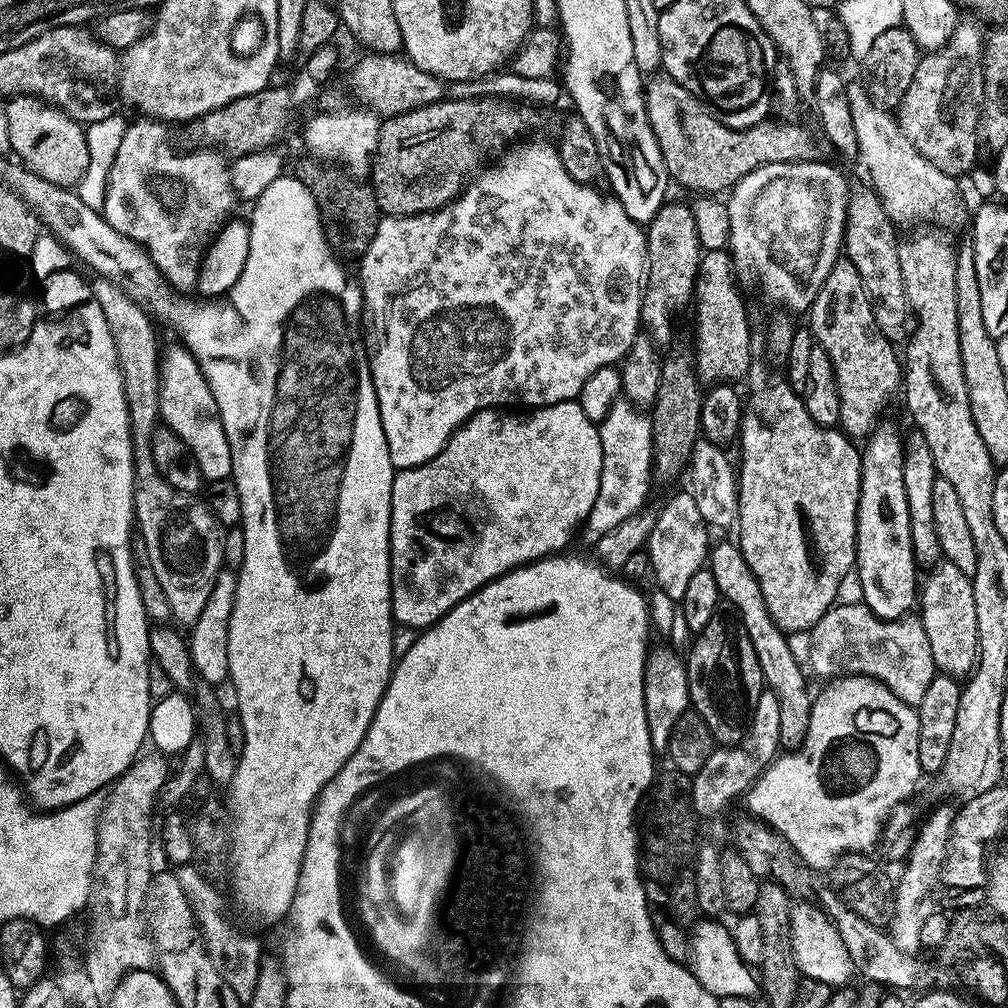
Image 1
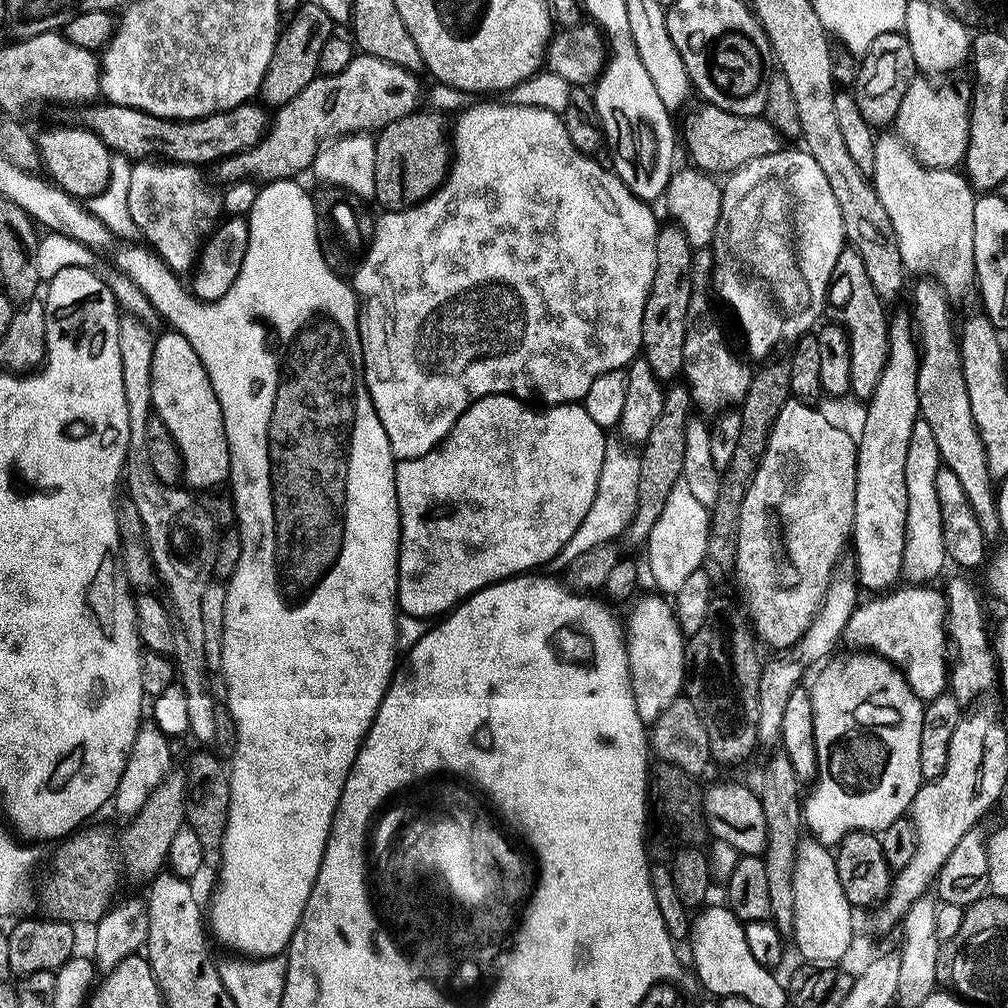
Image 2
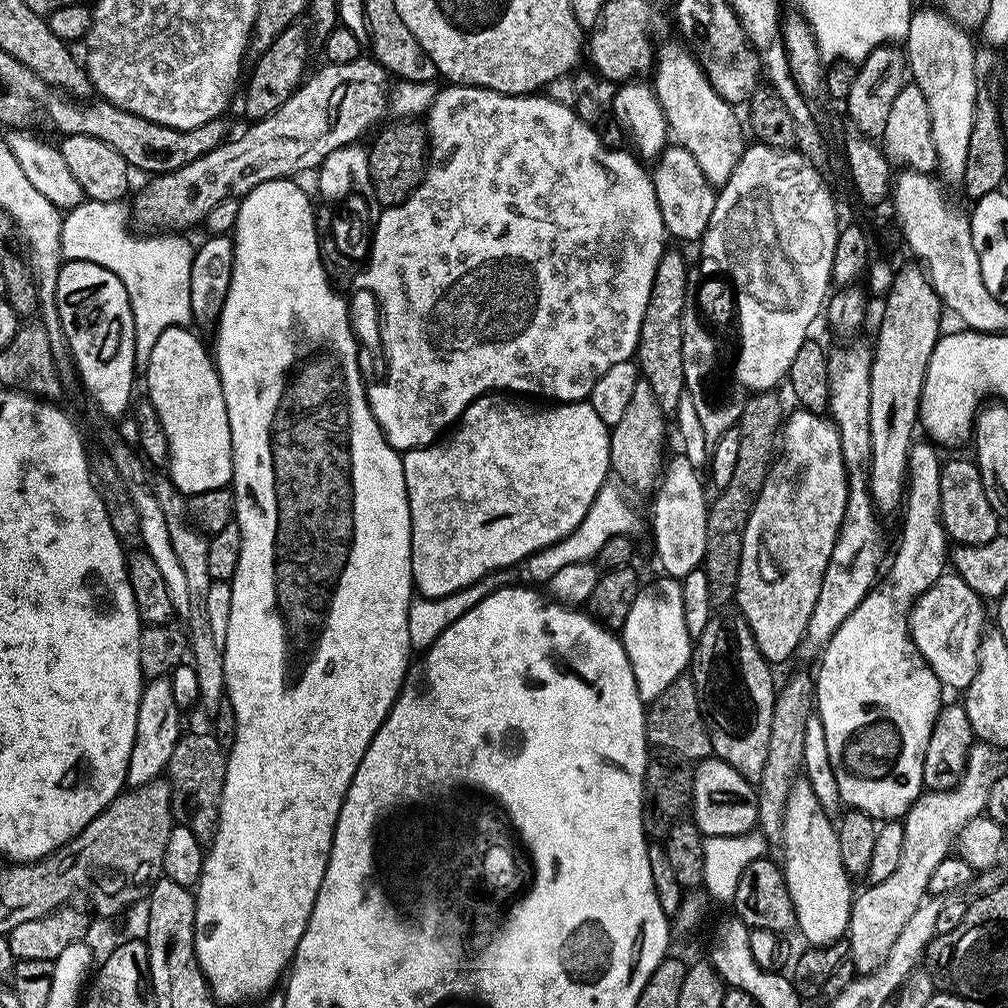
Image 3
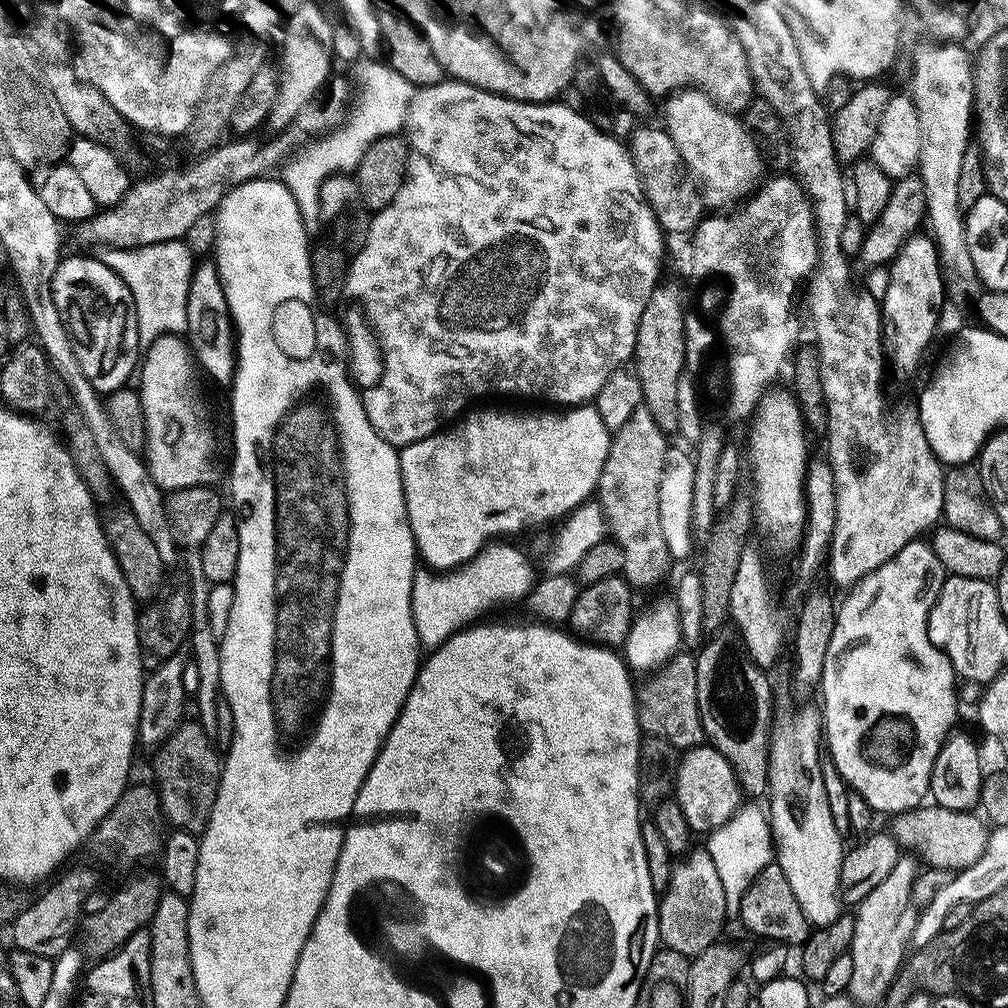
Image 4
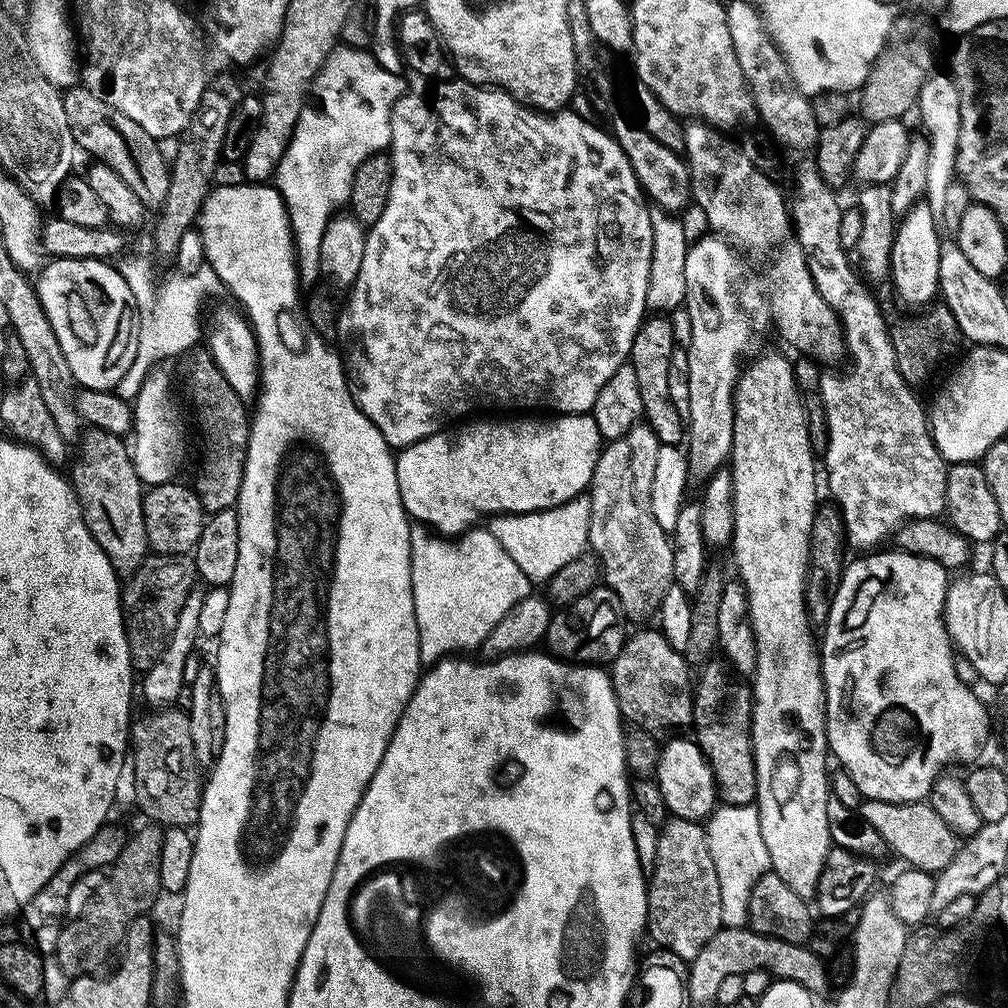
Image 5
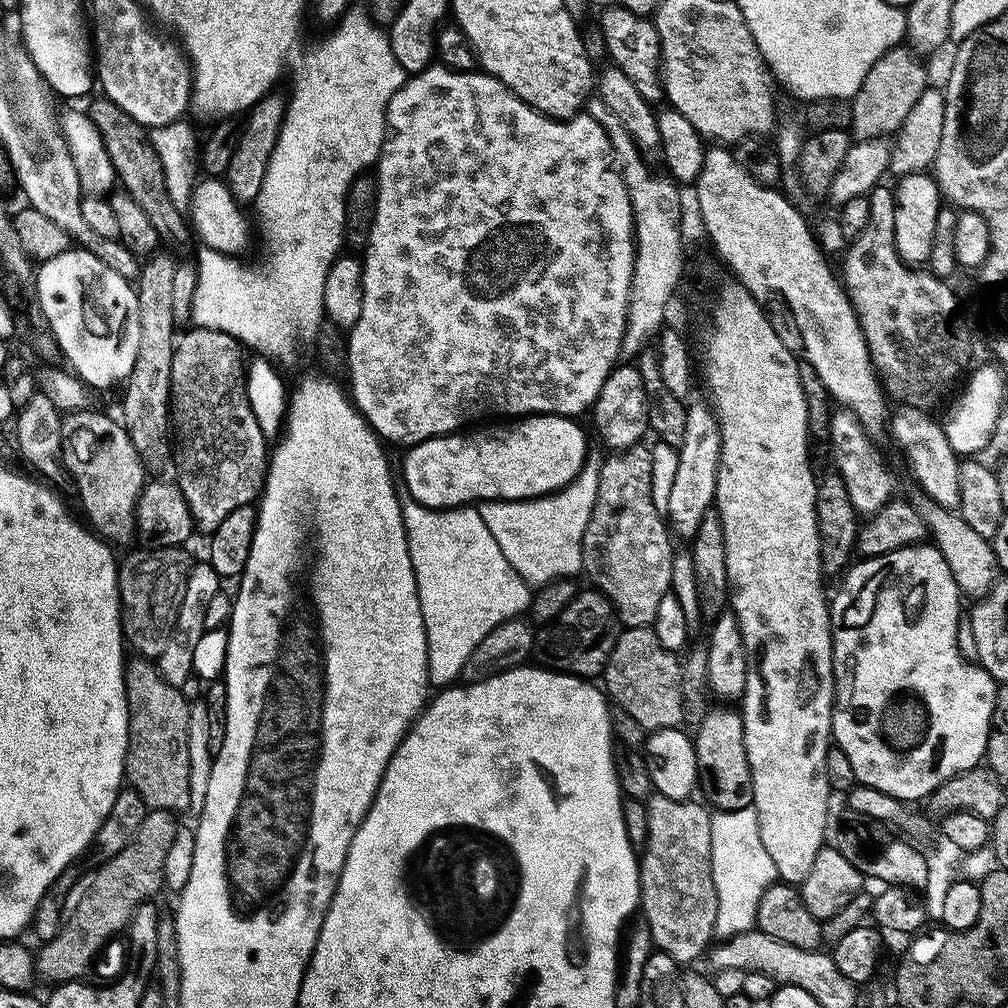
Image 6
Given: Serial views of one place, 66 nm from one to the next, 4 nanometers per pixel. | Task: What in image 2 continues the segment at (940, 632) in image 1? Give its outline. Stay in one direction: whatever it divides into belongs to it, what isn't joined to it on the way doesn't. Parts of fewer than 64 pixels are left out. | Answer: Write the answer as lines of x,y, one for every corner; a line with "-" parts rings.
952,580
946,587
948,597
948,626
951,639
960,647
960,665
954,668
954,695
961,702
968,702
983,692
988,692
998,684
998,661
993,641
988,641
988,632
984,629
984,608
980,605
980,596
968,580

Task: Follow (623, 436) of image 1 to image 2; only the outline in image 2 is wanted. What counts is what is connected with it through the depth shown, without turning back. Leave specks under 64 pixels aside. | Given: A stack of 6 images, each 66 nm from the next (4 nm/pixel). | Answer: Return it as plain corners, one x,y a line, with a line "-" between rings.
614,442
608,444
601,480
598,482
597,497
590,507
590,514
586,514
586,522
582,522
578,534
570,538
570,546
566,546
566,550
562,550
562,554
558,554
558,558
554,561
555,567
560,567
560,570
566,570
574,562
578,562
582,554
590,554
590,550
598,546
619,541
636,516
641,457
631,447
620,444

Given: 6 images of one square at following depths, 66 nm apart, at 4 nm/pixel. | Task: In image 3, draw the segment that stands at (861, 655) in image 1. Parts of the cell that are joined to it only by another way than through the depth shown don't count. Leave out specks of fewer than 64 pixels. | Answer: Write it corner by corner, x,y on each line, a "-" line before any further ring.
945,574
925,596
910,608
910,635
916,649
924,655
941,685
967,690
980,668
980,646
984,628
985,601
963,578

